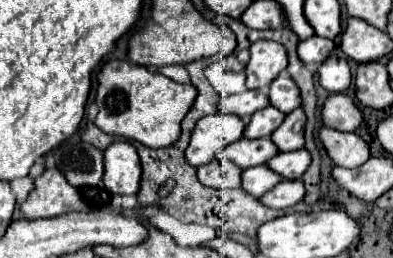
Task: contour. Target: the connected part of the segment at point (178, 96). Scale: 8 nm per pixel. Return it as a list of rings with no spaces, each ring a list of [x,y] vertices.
[[[119,59],[105,63],[97,75],[97,81],[99,87],[95,103],[99,113],[95,117],[95,125],[109,135],[133,139],[151,149],[171,147],[179,139],[181,121],[197,97],[197,89],[191,83],[181,85],[157,71]]]

